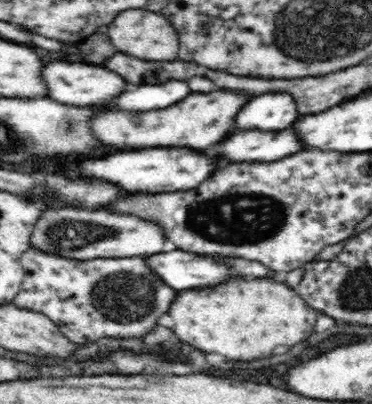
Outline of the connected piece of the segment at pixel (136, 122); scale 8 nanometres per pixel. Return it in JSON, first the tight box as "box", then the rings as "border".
{"box":[89,89,251,149],"border":[[[221,89],[215,93],[191,93],[185,101],[163,109],[163,111],[149,111],[149,113],[117,113],[117,111],[99,111],[89,125],[93,135],[101,139],[105,145],[113,147],[191,147],[191,149],[207,149],[211,145],[221,143],[233,129],[235,117],[239,109],[249,103],[251,97],[241,93],[233,93],[229,89]]]}

